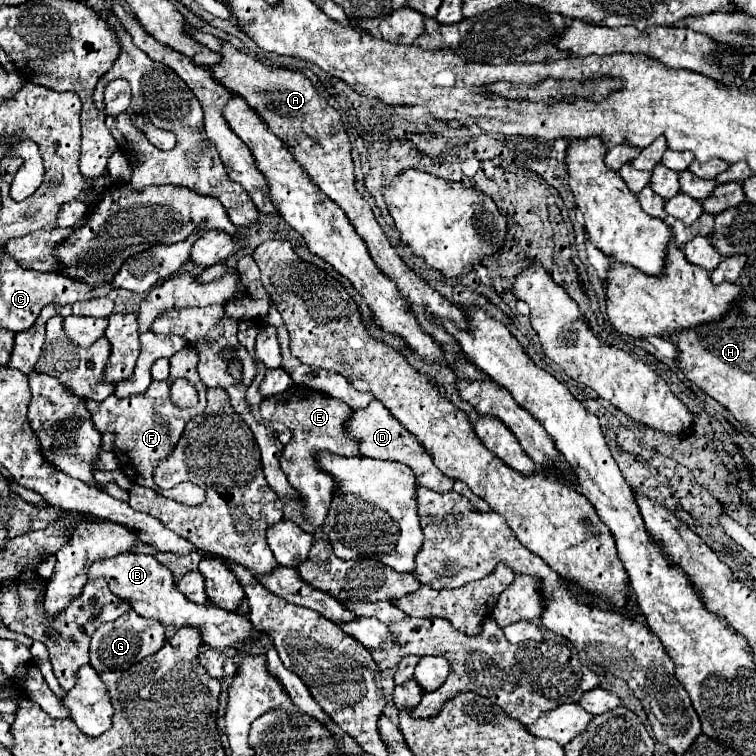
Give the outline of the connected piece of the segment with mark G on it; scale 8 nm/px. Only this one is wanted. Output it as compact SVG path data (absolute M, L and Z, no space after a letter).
M126 611L116 621L104 623L92 635L90 643L90 665L98 671L124 671L142 659L154 655L164 645L164 625L156 619L144 619L134 611Z

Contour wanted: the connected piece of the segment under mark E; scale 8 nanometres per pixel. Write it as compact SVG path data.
M292 385L280 395L264 397L260 401L260 413L266 421L280 421L290 429L292 441L284 447L280 465L290 485L298 489L306 501L306 509L302 511L302 515L312 525L322 525L326 519L328 507L332 503L336 479L332 479L332 475L320 469L318 453L328 451L342 457L360 457L360 451L358 451L360 443L348 435L348 419L352 417L352 409L340 403L338 399L332 399L330 395L324 395L310 387Z

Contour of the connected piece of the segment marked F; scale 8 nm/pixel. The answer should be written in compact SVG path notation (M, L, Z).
M184 347L176 355L170 357L170 377L172 379L186 377L198 389L200 403L196 407L192 407L192 409L178 409L170 401L168 383L164 383L164 381L150 383L148 391L144 391L142 395L132 395L132 397L126 397L126 399L118 399L116 395L110 395L110 397L106 397L100 403L96 403L92 399L86 401L86 407L88 407L90 415L92 415L92 421L96 423L96 429L100 433L104 433L104 431L114 431L116 433L114 451L116 451L116 457L120 461L120 467L124 471L124 475L132 483L150 487L157 493L162 493L162 495L166 495L170 499L176 499L176 501L188 506L200 505L205 501L206 494L201 487L192 482L183 482L172 489L164 490L154 483L152 475L154 475L154 469L158 467L158 463L166 455L170 455L174 451L174 447L176 447L176 443L178 443L188 419L196 417L206 407L206 389L208 387L200 381L198 371L196 371L196 363L198 363L198 355L196 355L196 349L192 349L192 347Z

